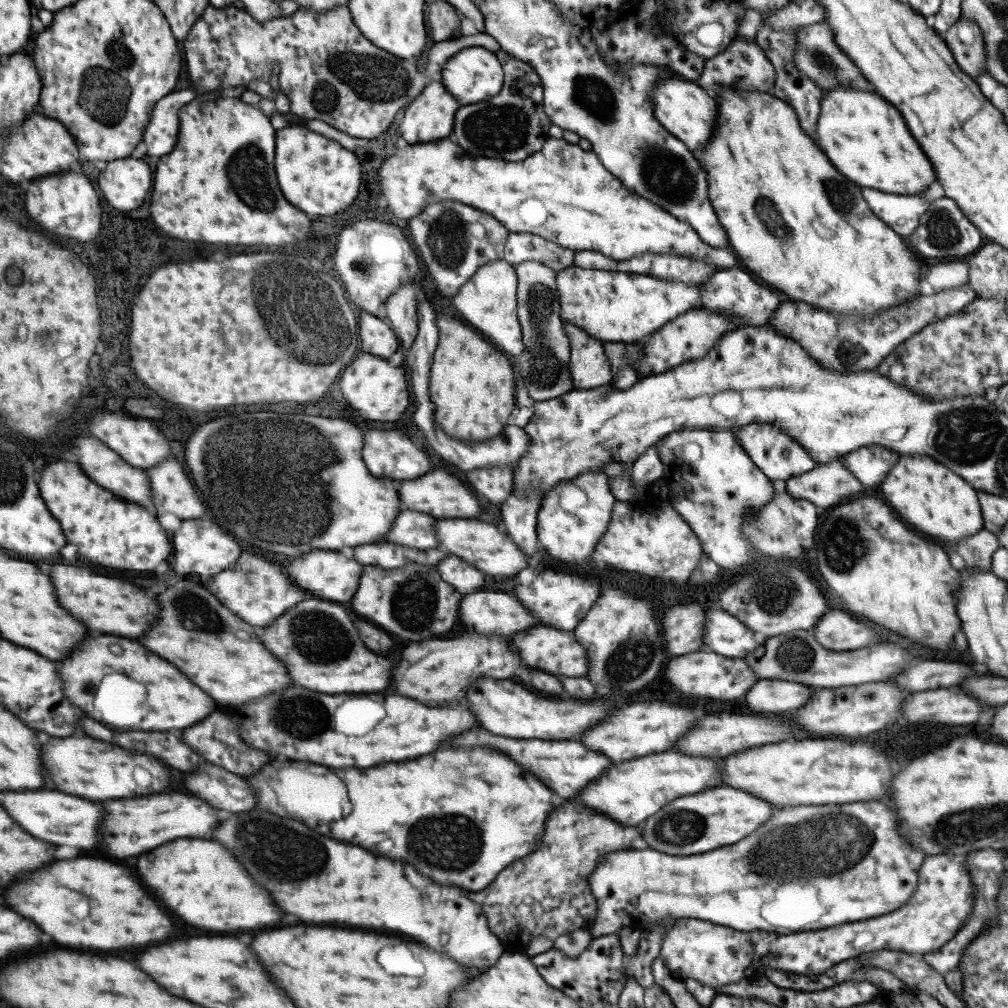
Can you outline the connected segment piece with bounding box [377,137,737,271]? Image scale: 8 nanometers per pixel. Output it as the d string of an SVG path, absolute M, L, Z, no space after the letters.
M452 137L408 145L403 150L390 146L389 148L393 154L383 160L377 174L379 192L387 200L387 206L395 218L409 220L417 216L417 212L421 212L425 204L433 204L439 200L455 200L490 214L507 228L509 233L527 232L571 251L593 250L615 260L629 260L644 252L674 254L691 259L698 258L717 271L733 268L737 264L729 247L713 248L705 244L687 223L677 220L656 204L637 196L629 187L624 187L618 178L603 168L592 150L581 150L576 144L569 144L562 138L548 137L539 151L517 162L489 160L484 156L473 155L457 146Z

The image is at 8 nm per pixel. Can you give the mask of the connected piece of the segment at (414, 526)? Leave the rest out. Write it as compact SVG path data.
M399 512L395 516L393 528L383 536L387 542L395 542L411 548L437 548L437 540L433 536L433 518L421 512Z

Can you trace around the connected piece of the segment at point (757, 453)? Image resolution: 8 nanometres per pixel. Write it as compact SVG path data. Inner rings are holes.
M769 422L743 425L734 430L734 436L752 463L774 483L781 484L789 477L800 475L817 466L812 457L796 440L792 439L792 436L783 434L779 428Z

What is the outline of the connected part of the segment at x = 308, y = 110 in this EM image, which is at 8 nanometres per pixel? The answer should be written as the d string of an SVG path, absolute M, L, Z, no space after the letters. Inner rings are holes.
M208 6L200 17L193 23L185 38L181 40L183 44L183 56L185 64L189 70L189 76L195 84L195 90L213 90L213 88L228 88L235 86L246 86L251 80L262 80L267 82L271 74L273 62L278 64L278 85L279 92L289 99L289 112L301 118L311 118L311 120L323 120L329 126L343 130L347 136L353 138L377 138L381 132L387 132L389 124L392 124L393 116L399 108L405 108L411 102L413 96L417 96L419 91L426 85L425 78L437 78L446 60L462 48L470 46L483 47L495 52L500 46L494 38L484 32L463 36L449 40L432 42L427 56L427 64L424 73L417 72L414 58L409 60L399 60L391 56L380 48L375 48L374 44L369 44L365 40L359 29L352 23L352 18L347 7L333 8L325 12L306 11L297 9L288 17L272 17L263 23L257 23L243 9L234 6L229 8L213 8ZM345 84L353 90L353 96L345 92Z

